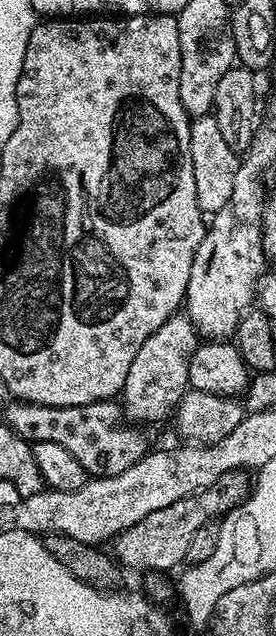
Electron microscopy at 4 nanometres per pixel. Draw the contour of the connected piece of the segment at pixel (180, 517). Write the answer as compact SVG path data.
M244 471L223 474L209 488L196 492L193 496L179 498L179 502L171 502L171 506L163 506L163 510L155 510L155 514L147 514L143 522L135 522L127 530L123 530L111 544L111 552L122 569L134 568L140 574L165 574L168 568L176 566L189 555L189 547L197 531L206 527L209 520L216 521L224 517L226 512L238 508L251 491L251 480Z

